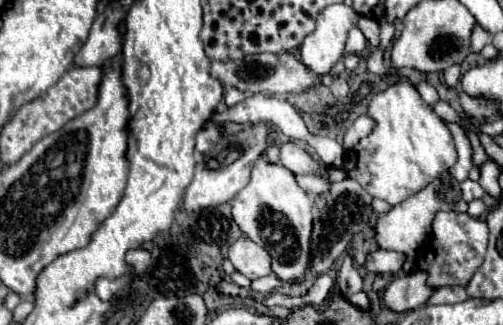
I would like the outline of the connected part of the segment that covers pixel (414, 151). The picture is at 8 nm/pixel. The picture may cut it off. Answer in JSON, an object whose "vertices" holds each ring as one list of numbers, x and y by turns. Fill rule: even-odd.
{"vertices":[[400,78,388,90,372,96,368,114,376,120,376,128,368,134,368,146,348,150,344,168,370,196,382,198,390,206,400,204,456,164,458,156,450,130,406,78]]}

